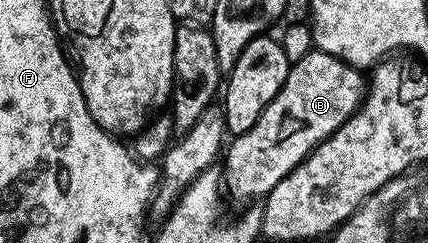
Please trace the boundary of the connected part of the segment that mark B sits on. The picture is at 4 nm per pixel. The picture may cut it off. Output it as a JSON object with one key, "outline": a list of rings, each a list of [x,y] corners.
{"outline":[[[311,51],[306,53],[297,64],[295,61],[289,67],[286,82],[282,82],[282,90],[276,95],[274,102],[270,102],[270,106],[262,110],[258,122],[250,126],[250,130],[246,130],[241,136],[235,137],[231,141],[232,145],[230,143],[227,145],[226,155],[222,160],[222,163],[224,162],[222,184],[240,200],[256,202],[256,199],[259,201],[267,197],[268,192],[274,190],[274,186],[278,186],[282,178],[286,178],[286,174],[293,172],[322,141],[330,138],[330,134],[334,134],[338,126],[345,124],[359,110],[360,103],[364,100],[366,76],[361,69],[350,66],[325,52]]]}

